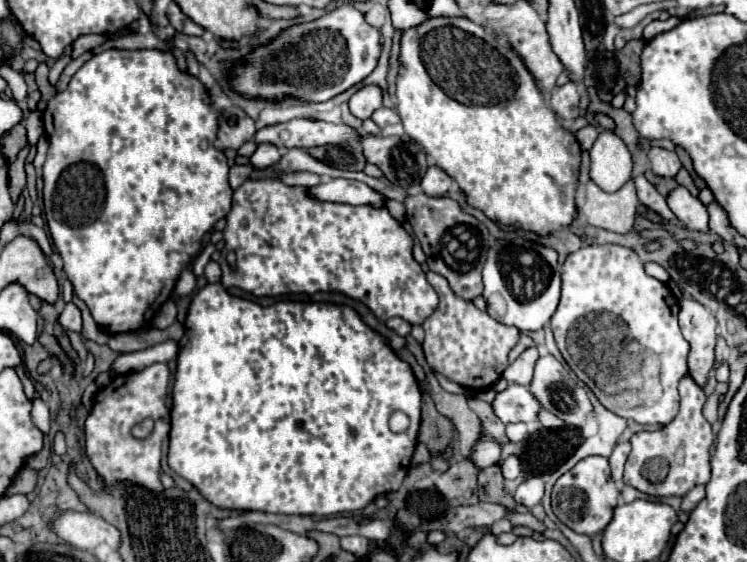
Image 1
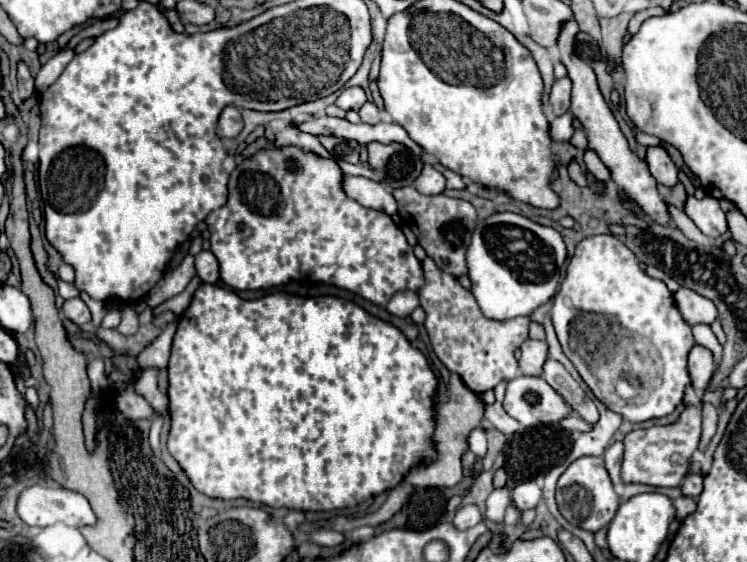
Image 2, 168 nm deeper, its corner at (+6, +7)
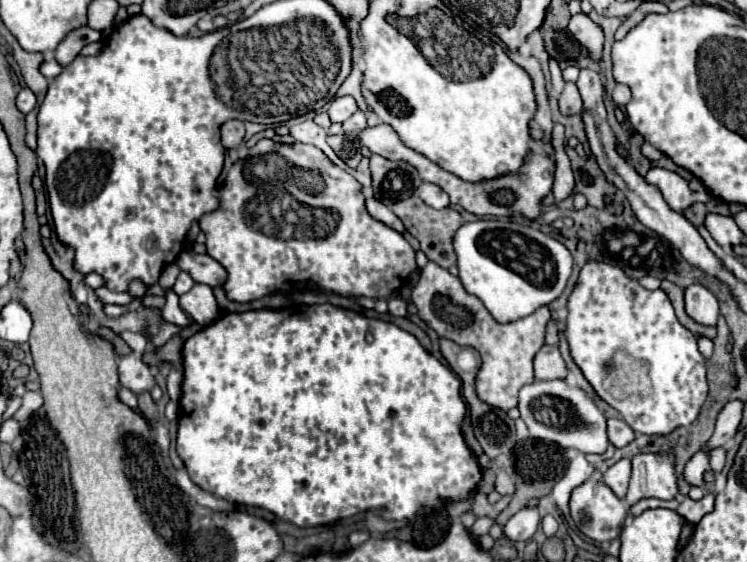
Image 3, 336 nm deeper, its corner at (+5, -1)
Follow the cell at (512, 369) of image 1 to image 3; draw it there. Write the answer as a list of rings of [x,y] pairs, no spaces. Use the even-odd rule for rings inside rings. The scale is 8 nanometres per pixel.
[[[544,345],[534,357],[534,377],[544,379],[562,379],[566,375],[564,359],[560,357],[558,347]]]

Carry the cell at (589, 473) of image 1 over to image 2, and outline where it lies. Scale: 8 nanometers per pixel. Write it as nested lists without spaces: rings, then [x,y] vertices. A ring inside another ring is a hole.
[[[581,457],[573,461],[567,471],[559,477],[557,483],[557,505],[561,515],[575,527],[581,527],[585,531],[599,531],[611,523],[619,509],[621,499],[613,491],[613,483],[609,481],[607,469],[599,457]]]

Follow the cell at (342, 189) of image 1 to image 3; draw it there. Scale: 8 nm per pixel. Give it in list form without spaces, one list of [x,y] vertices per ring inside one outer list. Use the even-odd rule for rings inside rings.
[[[370,197],[370,199],[366,199],[366,209],[368,209],[368,213],[374,217],[374,219],[378,219],[378,221],[382,221],[384,225],[388,225],[388,227],[392,227],[394,231],[398,231],[398,233],[404,233],[404,225],[402,225],[402,221],[384,205],[384,203],[380,203],[378,199],[374,199],[374,197]]]

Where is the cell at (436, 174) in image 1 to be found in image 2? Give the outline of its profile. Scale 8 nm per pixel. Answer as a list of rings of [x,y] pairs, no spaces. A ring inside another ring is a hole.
[[[425,165],[425,169],[421,171],[413,185],[423,195],[439,195],[445,191],[445,177],[431,165]]]

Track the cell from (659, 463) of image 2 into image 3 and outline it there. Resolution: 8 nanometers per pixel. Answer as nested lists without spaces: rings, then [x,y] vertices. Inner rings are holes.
[[[638,453],[632,457],[632,475],[626,501],[632,505],[644,497],[674,499],[678,493],[678,477],[674,457],[668,453]]]

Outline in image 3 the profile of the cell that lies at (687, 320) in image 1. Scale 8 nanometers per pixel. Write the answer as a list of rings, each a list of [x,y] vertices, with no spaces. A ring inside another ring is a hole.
[[[690,285],[684,291],[684,307],[688,317],[700,325],[716,325],[720,315],[716,297],[702,285]]]

